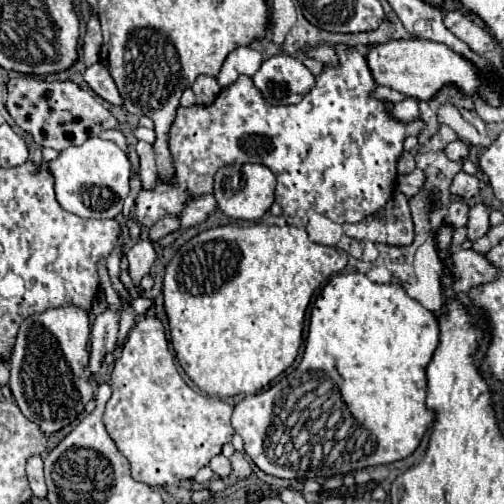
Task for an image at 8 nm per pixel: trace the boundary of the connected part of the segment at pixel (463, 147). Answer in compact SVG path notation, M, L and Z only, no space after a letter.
M454 141L454 143L448 143L446 145L444 153L446 153L446 157L450 161L462 161L462 159L468 157L468 145L462 143L462 141Z

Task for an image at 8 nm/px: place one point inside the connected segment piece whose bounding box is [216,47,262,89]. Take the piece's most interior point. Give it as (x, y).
(243, 61)

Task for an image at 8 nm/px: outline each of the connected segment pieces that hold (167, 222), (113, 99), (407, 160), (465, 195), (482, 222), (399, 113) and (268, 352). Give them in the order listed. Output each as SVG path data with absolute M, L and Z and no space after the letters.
M166 215L166 217L162 217L162 219L150 229L150 241L156 241L156 239L160 239L160 237L172 233L172 231L176 231L176 229L178 229L176 217L178 217L178 215Z
M96 63L96 65L90 65L86 71L84 71L84 81L90 85L90 89L100 95L104 101L112 103L112 105L122 105L122 97L114 85L114 79L110 77L108 69L102 65L102 63Z
M402 153L402 157L398 159L398 173L400 175L408 175L408 173L412 173L416 169L416 165L414 165L414 155L412 153Z
M460 171L450 185L450 193L460 199L472 199L478 193L478 179L474 175L466 175L464 171Z
M472 205L470 211L468 211L468 239L470 241L476 241L480 239L488 229L490 229L490 223L488 223L488 213L490 213L490 207L486 205Z
M408 97L408 99L404 99L402 103L396 103L394 109L392 109L392 113L394 113L394 117L398 117L400 121L410 121L410 119L418 117L418 101L412 99L412 97Z
M241 223L227 224L224 227L212 227L208 231L198 233L196 237L192 237L188 243L184 243L176 255L170 259L170 263L166 265L166 275L164 275L164 309L168 315L168 323L170 323L170 335L172 335L172 347L176 351L176 359L180 363L180 367L184 369L184 373L194 381L194 385L198 389L202 389L204 393L212 395L212 397L232 397L232 395L254 395L260 389L268 387L270 381L274 381L280 373L284 373L296 359L298 349L302 345L302 331L304 331L304 317L306 317L306 309L310 305L310 299L314 295L314 291L322 285L324 275L326 279L340 273L346 267L346 257L340 257L340 253L332 247L324 247L324 245L316 245L314 241L308 239L306 231L302 227L292 227L292 225L265 225L250 223L242 225Z

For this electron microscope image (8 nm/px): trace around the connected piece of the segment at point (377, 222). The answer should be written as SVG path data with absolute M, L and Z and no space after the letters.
M394 193L394 197L374 215L360 223L344 223L344 233L358 241L374 241L384 245L406 247L414 241L414 225L408 197Z

